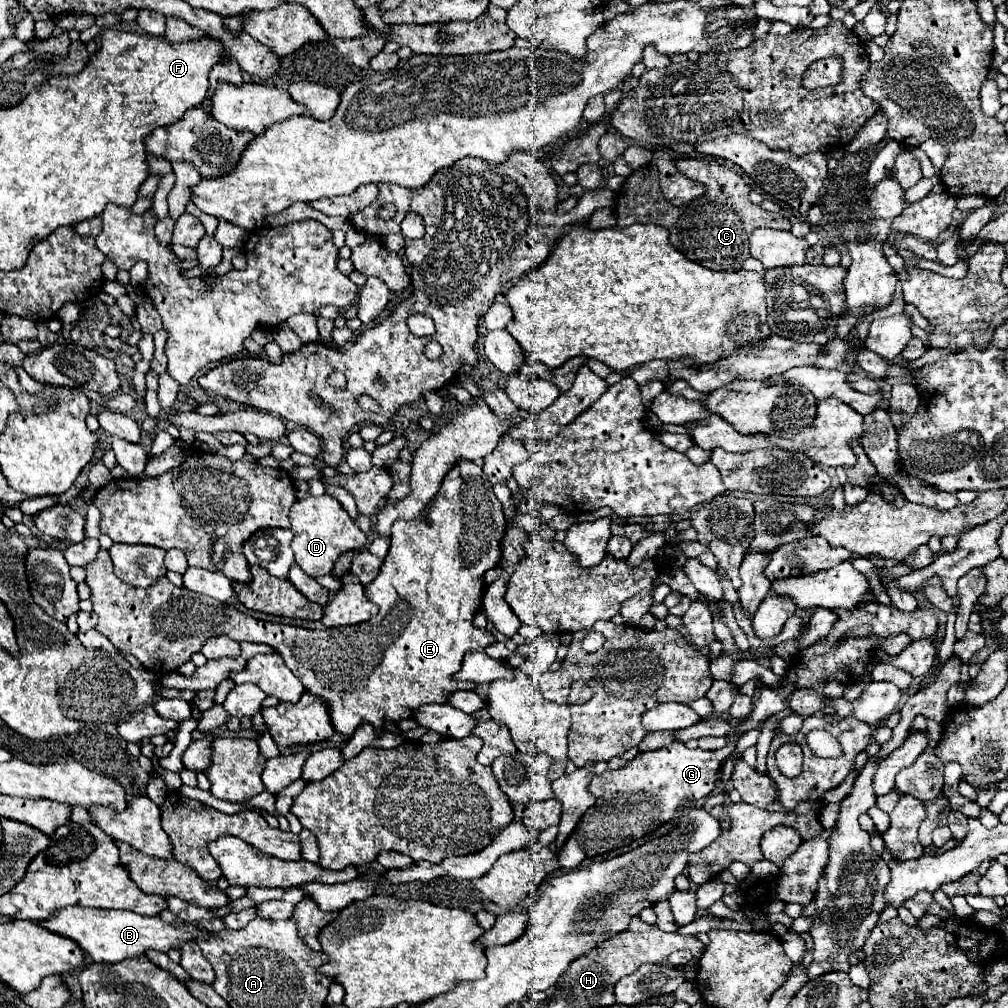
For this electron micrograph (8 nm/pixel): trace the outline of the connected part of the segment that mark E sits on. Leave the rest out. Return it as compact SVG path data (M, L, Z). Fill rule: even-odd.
M458 461L450 469L438 497L424 517L416 521L396 521L392 525L388 557L378 577L366 585L366 597L374 601L380 611L370 621L358 623L356 629L388 629L388 633L396 633L396 637L384 645L380 665L364 677L360 689L344 685L340 677L328 677L328 673L324 673L324 661L320 661L320 645L324 645L324 641L336 641L336 637L340 637L340 627L334 627L332 633L324 633L324 629L312 633L302 627L260 621L226 603L176 587L166 577L140 589L114 575L112 559L104 549L96 561L88 563L84 569L94 613L98 615L96 631L106 635L116 649L134 655L144 669L150 669L158 677L168 675L190 661L190 655L200 651L204 643L216 635L226 635L238 643L266 643L282 655L284 663L304 683L306 691L330 703L334 729L352 737L364 719L372 723L376 731L382 731L384 719L396 723L410 717L412 709L420 705L446 703L446 695L452 693L452 689L472 691L476 687L472 683L454 681L452 675L460 671L466 651L484 651L486 645L494 643L494 637L486 629L476 629L472 625L472 617L482 597L480 579L500 561L500 539L504 531L506 517L502 505L482 469L470 461Z

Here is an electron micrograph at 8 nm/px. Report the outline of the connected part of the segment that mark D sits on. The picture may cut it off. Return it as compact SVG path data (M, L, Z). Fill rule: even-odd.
M306 495L304 499L298 499L290 507L290 523L292 523L290 531L294 533L292 549L294 549L296 563L310 577L328 575L332 571L336 559L340 557L340 553L344 553L348 549L360 549L366 545L366 535L348 517L348 513L340 505L340 501L336 501L330 495L322 495L322 497Z

